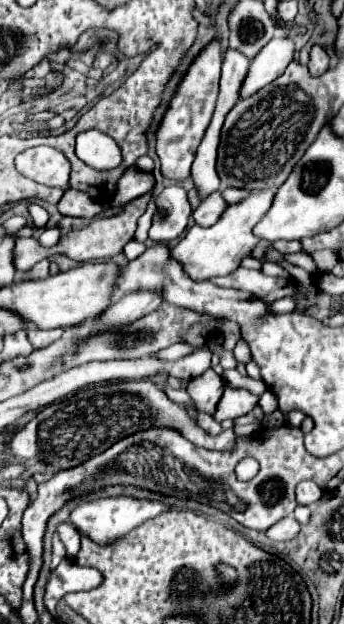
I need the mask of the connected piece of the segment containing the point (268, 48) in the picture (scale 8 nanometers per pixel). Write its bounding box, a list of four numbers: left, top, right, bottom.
[239,37,293,99]

